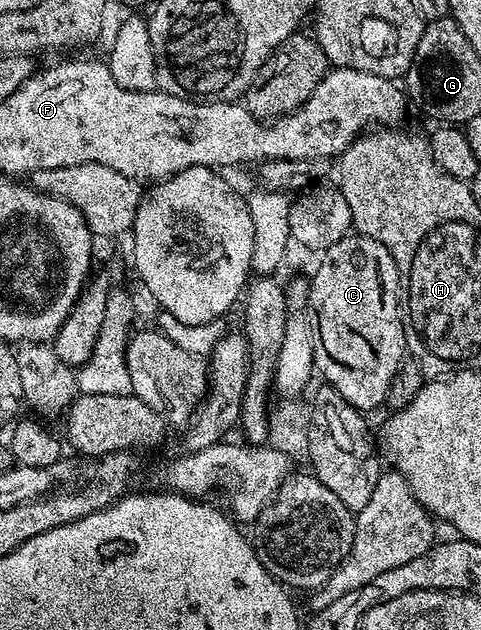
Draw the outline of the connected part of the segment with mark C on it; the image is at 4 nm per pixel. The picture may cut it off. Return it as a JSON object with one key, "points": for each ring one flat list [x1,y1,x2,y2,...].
{"points":[[349,234,323,253,324,261,310,276,307,307,314,317,316,343,314,364,325,376,327,387,338,390,350,406,371,413,371,408,385,403,391,383,406,359,408,338,406,320,402,315,402,277,390,250,381,240,366,234]]}

